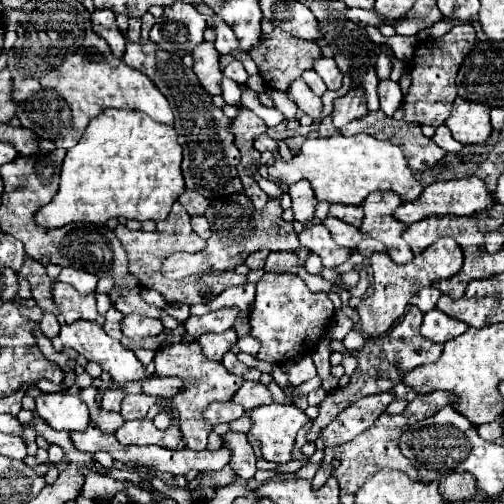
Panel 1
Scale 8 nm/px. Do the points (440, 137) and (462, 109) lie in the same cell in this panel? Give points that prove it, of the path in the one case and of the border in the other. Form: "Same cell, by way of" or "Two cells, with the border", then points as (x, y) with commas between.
Two cells, with the border (445, 123), (451, 131), (453, 138), (464, 145)

